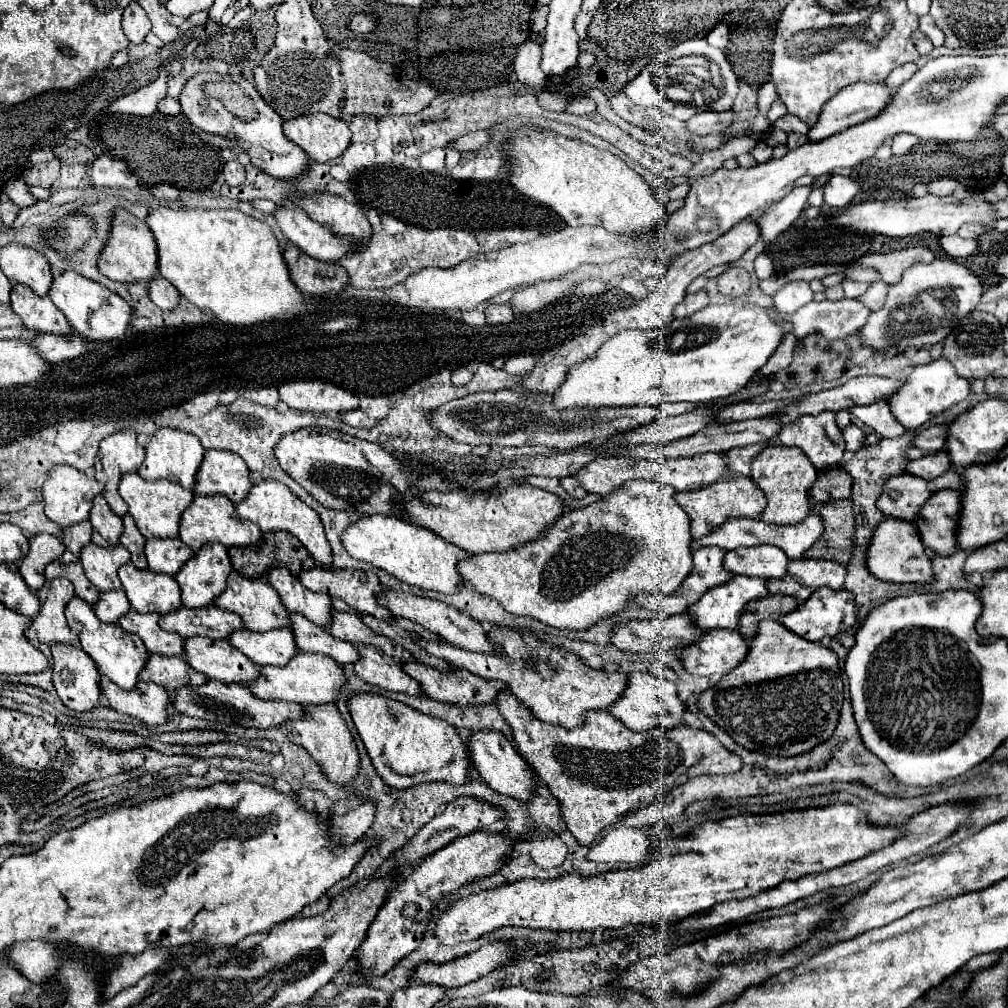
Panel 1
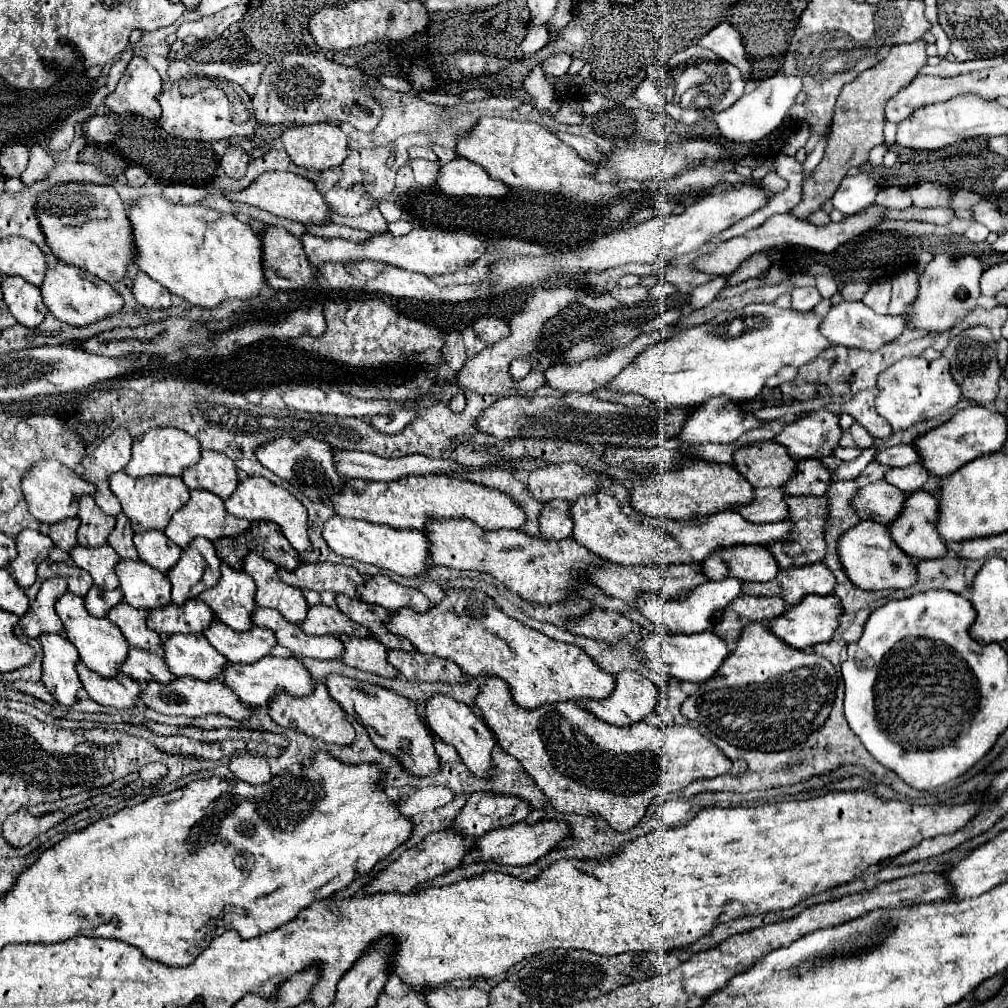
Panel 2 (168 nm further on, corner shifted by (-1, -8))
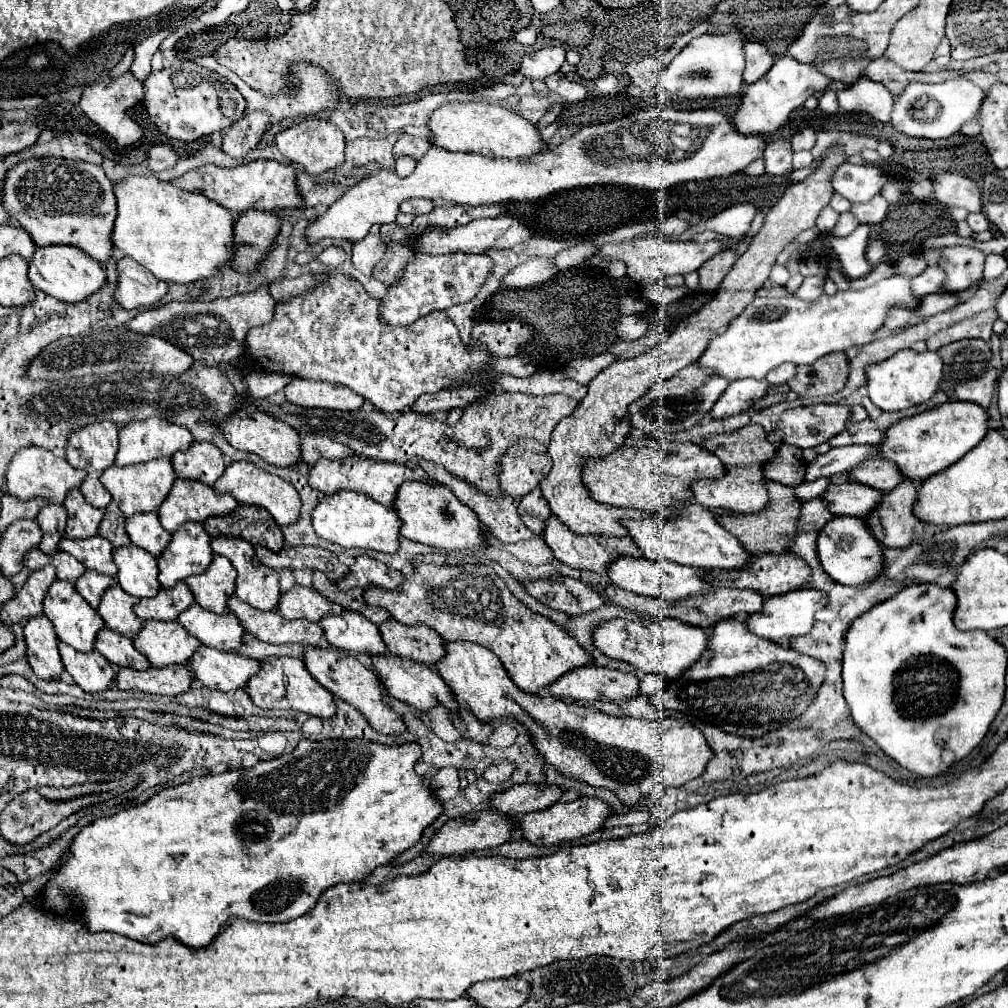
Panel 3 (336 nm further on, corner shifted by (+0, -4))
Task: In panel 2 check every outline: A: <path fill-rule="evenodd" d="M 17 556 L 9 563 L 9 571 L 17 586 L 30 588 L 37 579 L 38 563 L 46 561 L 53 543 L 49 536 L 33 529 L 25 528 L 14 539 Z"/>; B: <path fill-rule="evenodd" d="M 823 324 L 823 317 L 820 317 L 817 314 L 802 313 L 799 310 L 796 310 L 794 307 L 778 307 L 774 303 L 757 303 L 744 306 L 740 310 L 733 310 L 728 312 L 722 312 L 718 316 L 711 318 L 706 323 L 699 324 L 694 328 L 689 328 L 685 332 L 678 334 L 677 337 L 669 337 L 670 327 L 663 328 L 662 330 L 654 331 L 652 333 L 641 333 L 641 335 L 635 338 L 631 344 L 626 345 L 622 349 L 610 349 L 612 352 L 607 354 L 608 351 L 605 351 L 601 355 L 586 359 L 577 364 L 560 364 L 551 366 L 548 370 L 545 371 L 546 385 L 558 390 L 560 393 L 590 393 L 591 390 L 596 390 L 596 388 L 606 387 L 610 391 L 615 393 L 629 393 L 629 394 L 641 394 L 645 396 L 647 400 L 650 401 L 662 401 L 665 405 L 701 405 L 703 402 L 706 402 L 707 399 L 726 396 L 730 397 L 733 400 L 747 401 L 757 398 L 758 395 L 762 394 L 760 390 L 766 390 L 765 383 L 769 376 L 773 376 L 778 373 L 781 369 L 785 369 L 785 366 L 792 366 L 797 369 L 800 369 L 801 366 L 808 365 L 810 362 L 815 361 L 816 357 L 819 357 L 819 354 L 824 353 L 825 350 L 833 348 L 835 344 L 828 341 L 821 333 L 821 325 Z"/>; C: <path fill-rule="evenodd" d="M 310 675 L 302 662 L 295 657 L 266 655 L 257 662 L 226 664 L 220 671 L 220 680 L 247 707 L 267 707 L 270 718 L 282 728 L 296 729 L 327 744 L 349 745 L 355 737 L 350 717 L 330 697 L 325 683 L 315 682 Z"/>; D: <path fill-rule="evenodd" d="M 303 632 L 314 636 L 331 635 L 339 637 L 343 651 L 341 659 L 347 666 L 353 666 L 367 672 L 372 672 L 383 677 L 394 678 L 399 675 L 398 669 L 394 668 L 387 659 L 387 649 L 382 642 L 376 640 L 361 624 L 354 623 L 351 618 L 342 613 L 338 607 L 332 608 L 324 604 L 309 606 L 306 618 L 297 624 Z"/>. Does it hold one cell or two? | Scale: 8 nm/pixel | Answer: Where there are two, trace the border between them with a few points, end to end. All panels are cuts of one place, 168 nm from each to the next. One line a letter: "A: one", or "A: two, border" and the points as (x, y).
A: one
B: two, border (668, 337), (644, 349), (624, 369), (610, 379), (605, 386)
C: two, border (315, 682), (306, 695), (300, 696), (278, 688), (269, 699), (267, 707)
D: two, border (371, 635), (357, 636), (341, 633), (339, 636)

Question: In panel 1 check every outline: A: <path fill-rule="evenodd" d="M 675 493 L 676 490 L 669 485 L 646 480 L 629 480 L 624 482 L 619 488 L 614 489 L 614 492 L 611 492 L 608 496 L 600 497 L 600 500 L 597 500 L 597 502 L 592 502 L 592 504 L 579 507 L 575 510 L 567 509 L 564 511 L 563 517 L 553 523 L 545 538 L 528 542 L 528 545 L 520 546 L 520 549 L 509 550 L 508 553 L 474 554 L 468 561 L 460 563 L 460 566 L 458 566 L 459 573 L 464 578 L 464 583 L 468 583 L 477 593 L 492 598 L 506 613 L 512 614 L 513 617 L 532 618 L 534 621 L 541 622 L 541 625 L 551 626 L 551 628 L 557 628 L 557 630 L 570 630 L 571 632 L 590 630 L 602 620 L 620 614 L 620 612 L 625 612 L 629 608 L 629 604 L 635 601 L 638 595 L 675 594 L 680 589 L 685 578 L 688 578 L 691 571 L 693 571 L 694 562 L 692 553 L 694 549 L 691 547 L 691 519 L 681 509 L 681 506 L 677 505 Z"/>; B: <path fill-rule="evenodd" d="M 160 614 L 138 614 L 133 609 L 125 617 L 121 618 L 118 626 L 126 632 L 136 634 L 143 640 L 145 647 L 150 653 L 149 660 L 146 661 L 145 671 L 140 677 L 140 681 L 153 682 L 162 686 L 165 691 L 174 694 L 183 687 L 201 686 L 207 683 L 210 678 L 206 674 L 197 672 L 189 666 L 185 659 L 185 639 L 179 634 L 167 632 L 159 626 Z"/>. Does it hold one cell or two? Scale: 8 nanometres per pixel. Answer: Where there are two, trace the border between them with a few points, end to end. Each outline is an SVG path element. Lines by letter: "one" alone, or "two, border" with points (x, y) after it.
A: one
B: two, border (150, 654), (180, 655), (183, 657)

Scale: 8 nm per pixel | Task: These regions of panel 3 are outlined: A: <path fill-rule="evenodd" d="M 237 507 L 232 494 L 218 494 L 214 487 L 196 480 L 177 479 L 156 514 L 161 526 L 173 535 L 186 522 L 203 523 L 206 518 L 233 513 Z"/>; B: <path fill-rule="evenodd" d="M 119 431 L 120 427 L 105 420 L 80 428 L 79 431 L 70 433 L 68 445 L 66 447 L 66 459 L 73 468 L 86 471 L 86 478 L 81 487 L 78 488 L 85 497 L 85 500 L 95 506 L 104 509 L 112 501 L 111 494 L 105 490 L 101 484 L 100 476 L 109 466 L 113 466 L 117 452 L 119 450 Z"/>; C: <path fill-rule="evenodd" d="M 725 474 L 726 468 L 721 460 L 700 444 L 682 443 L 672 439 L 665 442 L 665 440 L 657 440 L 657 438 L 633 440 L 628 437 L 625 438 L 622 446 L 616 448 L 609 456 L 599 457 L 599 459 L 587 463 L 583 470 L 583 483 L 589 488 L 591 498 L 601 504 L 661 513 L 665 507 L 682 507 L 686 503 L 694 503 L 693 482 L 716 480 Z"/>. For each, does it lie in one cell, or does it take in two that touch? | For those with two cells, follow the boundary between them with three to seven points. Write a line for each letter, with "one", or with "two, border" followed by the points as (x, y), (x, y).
A: one
B: one
C: one

